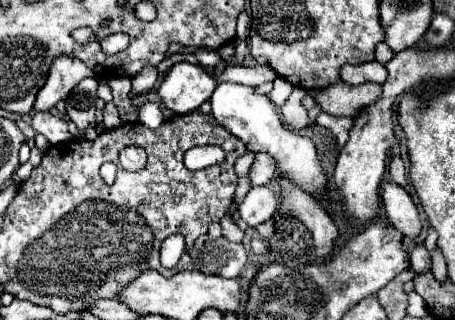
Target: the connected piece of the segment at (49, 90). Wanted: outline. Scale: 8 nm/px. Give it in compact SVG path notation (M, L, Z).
M60 56L50 66L48 80L36 98L34 110L36 112L52 110L60 100L66 100L74 90L74 86L86 76L90 76L90 68L86 68L86 64L70 56Z

